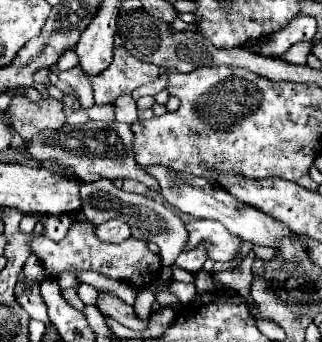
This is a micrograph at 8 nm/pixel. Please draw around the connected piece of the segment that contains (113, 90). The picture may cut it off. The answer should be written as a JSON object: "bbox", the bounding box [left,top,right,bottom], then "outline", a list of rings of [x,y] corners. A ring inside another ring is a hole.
{"bbox":[91,40,159,104],"outline":[[[115,40],[115,58],[101,76],[91,78],[95,104],[111,104],[121,94],[131,94],[135,88],[145,84],[145,78],[155,78],[159,68],[131,56],[121,40]]]}

